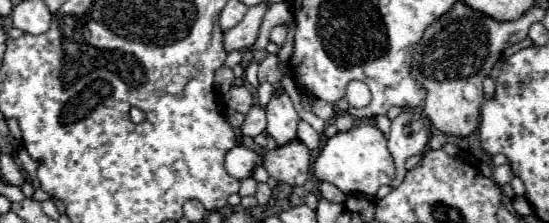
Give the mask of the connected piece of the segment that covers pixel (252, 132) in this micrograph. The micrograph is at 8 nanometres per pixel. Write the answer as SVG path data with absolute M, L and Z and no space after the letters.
M258 104L252 106L252 110L246 114L246 120L242 124L242 134L244 136L256 136L266 130L266 110Z

